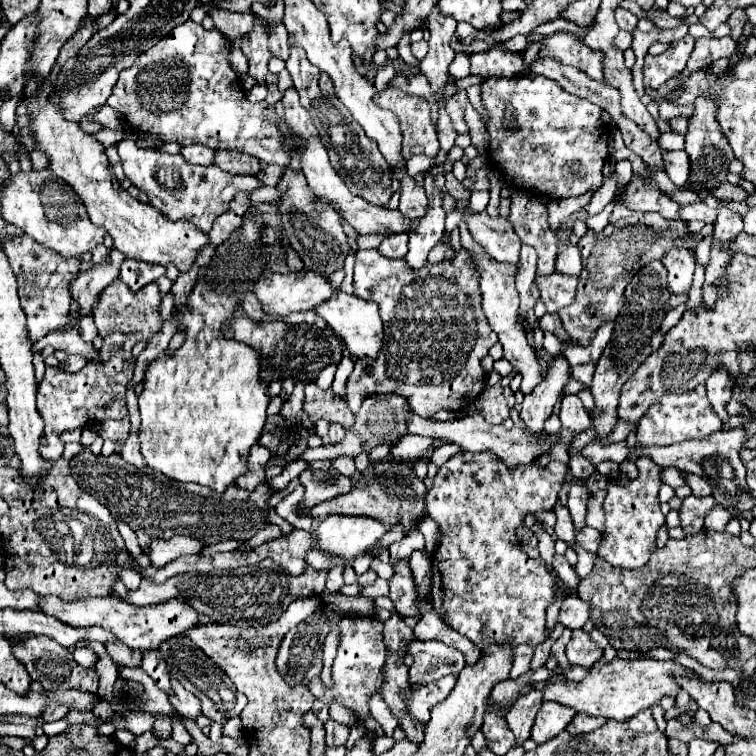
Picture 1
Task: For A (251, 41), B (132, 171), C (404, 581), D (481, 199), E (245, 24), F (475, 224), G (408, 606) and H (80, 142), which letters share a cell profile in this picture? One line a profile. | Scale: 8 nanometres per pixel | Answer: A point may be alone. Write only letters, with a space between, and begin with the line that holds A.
A
B
C G
D
E
F
H

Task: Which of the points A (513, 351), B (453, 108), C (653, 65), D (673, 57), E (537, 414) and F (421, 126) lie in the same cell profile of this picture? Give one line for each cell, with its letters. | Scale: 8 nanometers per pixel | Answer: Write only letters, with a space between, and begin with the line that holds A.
A
B
C D
E
F

